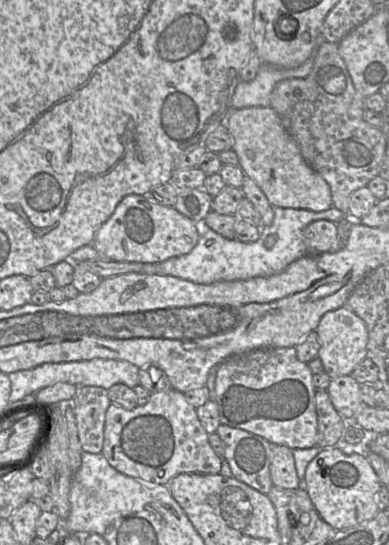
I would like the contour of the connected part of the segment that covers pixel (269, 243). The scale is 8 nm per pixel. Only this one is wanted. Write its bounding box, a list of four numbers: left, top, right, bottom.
[142,206,345,284]

